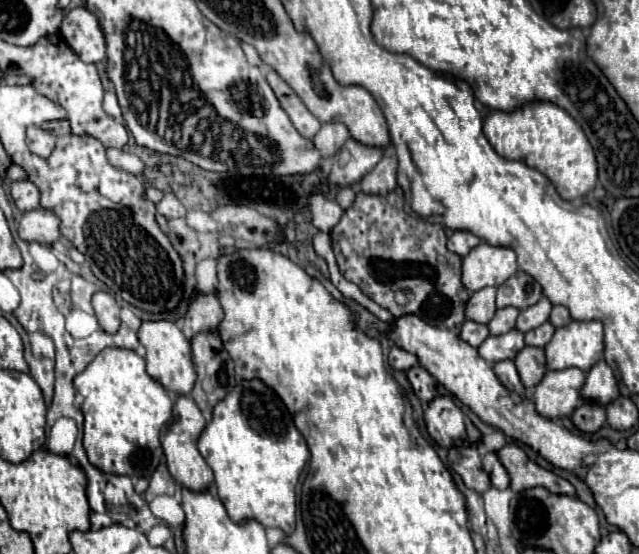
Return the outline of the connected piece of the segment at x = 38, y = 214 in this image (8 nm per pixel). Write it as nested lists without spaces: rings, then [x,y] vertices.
[[[39,207],[39,209],[27,211],[23,215],[17,233],[19,233],[19,237],[23,241],[35,241],[35,243],[53,245],[61,237],[59,219],[51,211]]]

